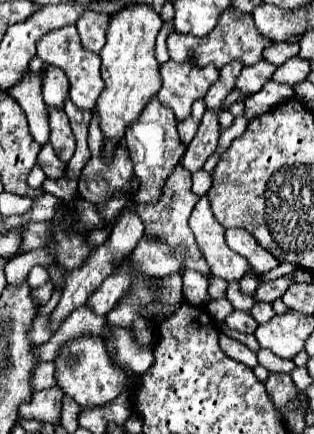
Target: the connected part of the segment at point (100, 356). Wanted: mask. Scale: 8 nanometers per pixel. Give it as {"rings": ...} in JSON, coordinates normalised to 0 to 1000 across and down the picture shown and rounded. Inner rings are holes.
{"rings":[[[261,772],[248,781],[217,786],[172,827],[178,841],[178,887],[197,892],[242,929],[261,938],[331,933],[376,915],[408,887],[408,869],[395,855],[363,850],[331,804],[331,786],[299,772]]]}

